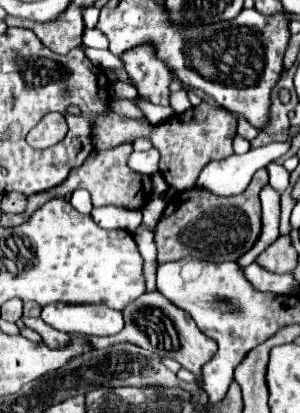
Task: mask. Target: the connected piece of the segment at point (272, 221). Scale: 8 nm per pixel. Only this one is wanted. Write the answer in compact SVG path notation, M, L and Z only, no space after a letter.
M266 185L260 193L260 201L262 201L262 233L260 233L260 239L256 241L256 245L248 253L244 253L244 257L238 259L240 267L248 267L280 235L278 233L280 195L270 185Z

